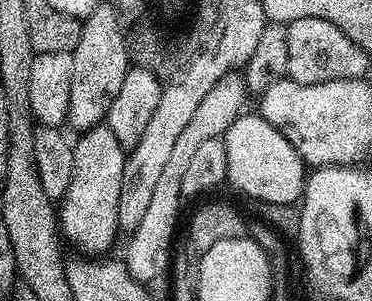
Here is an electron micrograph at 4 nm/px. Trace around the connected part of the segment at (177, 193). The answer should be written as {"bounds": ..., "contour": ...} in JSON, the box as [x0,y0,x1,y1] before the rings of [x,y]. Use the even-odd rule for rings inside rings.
{"bounds":[122,72,246,284],"contour":[[[236,72],[228,74],[222,80],[218,80],[214,88],[210,88],[206,100],[202,100],[202,104],[198,106],[198,112],[194,112],[190,124],[186,124],[185,131],[178,136],[166,169],[162,171],[162,177],[154,188],[150,205],[142,216],[142,224],[138,224],[138,228],[131,231],[127,237],[129,238],[128,247],[124,250],[122,261],[124,267],[130,272],[130,276],[134,276],[134,280],[151,284],[155,278],[160,278],[163,274],[165,277],[169,273],[174,253],[172,237],[176,234],[176,221],[180,218],[180,202],[182,203],[182,175],[185,174],[194,152],[198,152],[199,146],[205,140],[221,137],[230,128],[230,124],[234,124],[234,120],[240,117],[245,109],[244,98],[246,99],[246,91],[243,77]]]}

